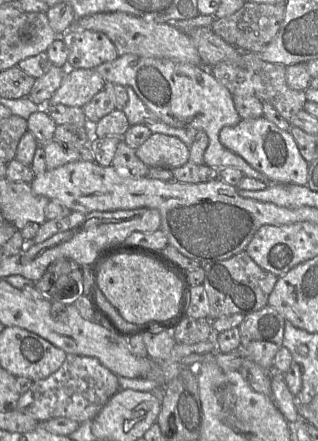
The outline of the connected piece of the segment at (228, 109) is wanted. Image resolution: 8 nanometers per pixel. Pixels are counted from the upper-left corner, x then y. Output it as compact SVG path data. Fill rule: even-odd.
M133 54L118 56L111 62L95 68L105 83L116 83L131 87L140 100L163 123L180 129L203 131L208 137L208 146L204 153L206 165L221 169L234 167L245 176L255 178L269 185L273 184L265 175L255 170L241 156L224 147L219 139L219 132L224 127L235 126L241 117L235 109L233 97L221 85L205 66L180 63L168 59L140 57Z

